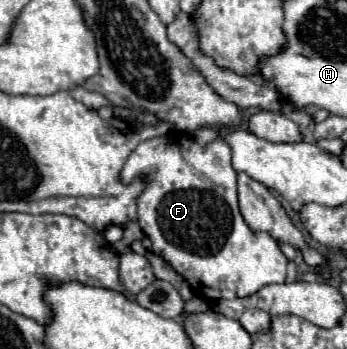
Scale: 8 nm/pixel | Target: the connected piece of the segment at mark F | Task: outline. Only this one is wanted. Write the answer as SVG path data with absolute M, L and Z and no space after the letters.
M170 132L164 136L156 136L144 140L136 146L136 150L128 156L120 180L122 184L130 184L134 176L146 174L150 184L136 198L138 204L138 224L144 234L152 240L152 252L162 256L182 278L192 286L196 296L208 300L220 298L236 298L250 296L260 290L264 284L284 282L286 280L286 256L280 246L268 232L254 232L244 222L238 210L236 198L236 172L230 164L230 148L222 140L210 142L206 146L196 144L192 138L182 136L178 132Z

